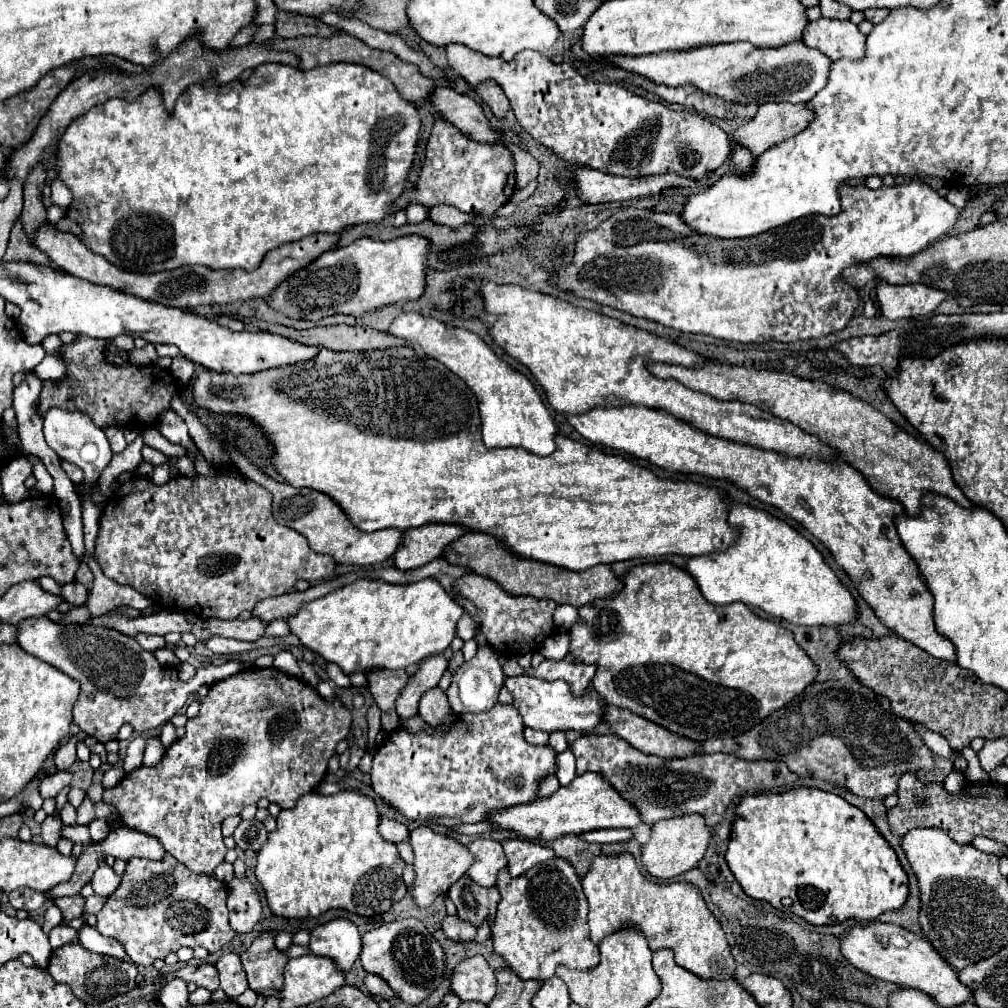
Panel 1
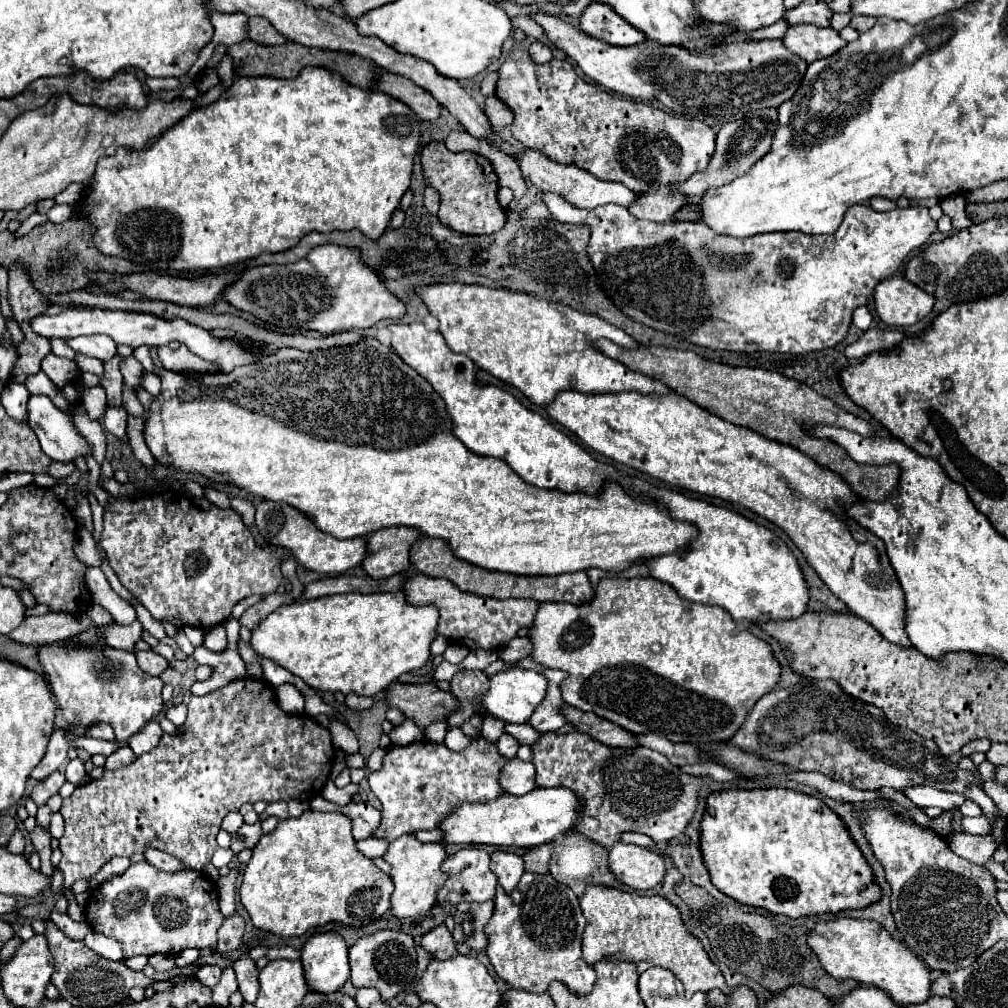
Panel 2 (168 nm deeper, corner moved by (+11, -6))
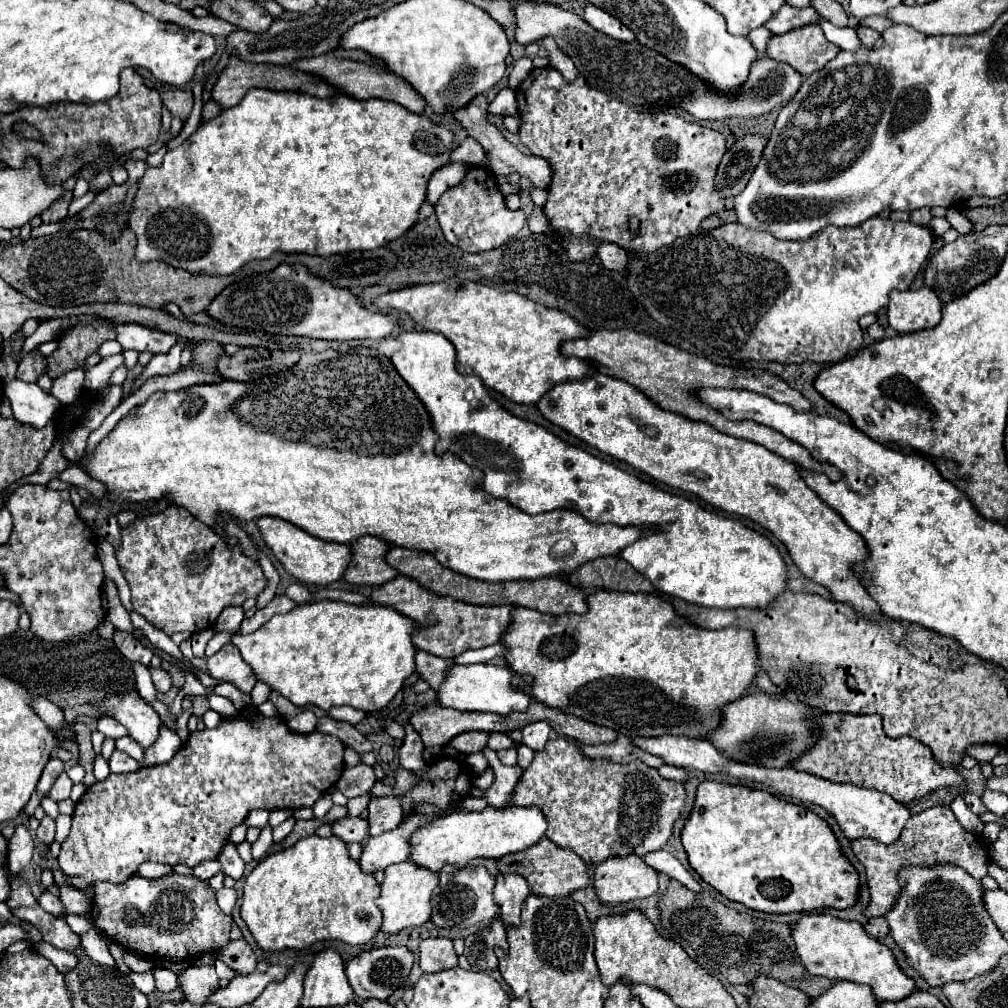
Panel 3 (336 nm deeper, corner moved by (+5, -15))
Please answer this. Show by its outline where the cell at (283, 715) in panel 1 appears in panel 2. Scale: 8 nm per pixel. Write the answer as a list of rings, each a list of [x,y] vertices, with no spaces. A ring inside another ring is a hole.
[[[246,676],[246,678],[234,680],[234,682],[230,682],[230,684],[222,686],[222,688],[218,688],[218,690],[206,694],[206,696],[190,696],[190,702],[188,702],[188,718],[186,718],[186,722],[184,722],[180,728],[184,730],[184,736],[182,736],[182,738],[178,738],[176,734],[164,734],[164,736],[160,738],[160,744],[158,744],[154,750],[150,750],[150,752],[138,756],[136,762],[132,762],[130,766],[120,768],[120,770],[116,770],[116,772],[108,772],[108,770],[106,770],[100,780],[92,780],[92,782],[84,784],[84,786],[76,788],[72,796],[68,796],[68,798],[62,800],[62,810],[60,810],[60,812],[62,812],[64,820],[66,820],[66,830],[64,830],[64,836],[60,838],[62,860],[60,860],[58,868],[64,872],[64,892],[62,892],[62,896],[68,900],[68,910],[66,910],[66,914],[68,914],[70,918],[74,918],[74,920],[84,920],[84,910],[82,910],[82,908],[78,906],[78,902],[76,902],[76,896],[74,896],[74,892],[72,892],[72,884],[74,884],[76,880],[80,880],[80,878],[86,878],[86,876],[96,874],[96,872],[102,868],[102,864],[104,864],[106,860],[110,860],[112,856],[128,856],[128,858],[130,858],[134,852],[142,852],[142,850],[146,850],[146,848],[158,848],[158,850],[162,850],[162,852],[166,852],[166,854],[178,858],[186,868],[200,872],[206,864],[210,864],[210,858],[212,858],[214,850],[218,848],[218,846],[216,846],[216,834],[220,832],[222,818],[224,818],[228,812],[238,812],[242,804],[254,804],[254,802],[258,802],[258,800],[268,802],[268,804],[280,802],[280,800],[284,800],[284,802],[288,802],[288,800],[312,800],[312,798],[316,798],[316,796],[322,792],[322,788],[324,788],[324,784],[326,784],[326,780],[328,780],[328,776],[330,776],[334,758],[336,758],[336,756],[334,756],[334,746],[332,746],[332,740],[330,740],[330,732],[328,732],[324,726],[320,726],[314,718],[306,716],[306,714],[300,716],[300,714],[288,714],[288,712],[284,712],[284,710],[276,704],[274,688],[272,688],[264,678],[250,678],[250,676]]]

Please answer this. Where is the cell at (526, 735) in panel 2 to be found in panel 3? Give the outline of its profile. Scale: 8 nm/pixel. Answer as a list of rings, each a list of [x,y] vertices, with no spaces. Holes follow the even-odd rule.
[[[490,733],[490,737],[488,737],[488,747],[490,747],[492,751],[500,751],[500,749],[510,749],[510,747],[514,747],[514,743],[512,743],[512,739],[510,739],[506,733]]]

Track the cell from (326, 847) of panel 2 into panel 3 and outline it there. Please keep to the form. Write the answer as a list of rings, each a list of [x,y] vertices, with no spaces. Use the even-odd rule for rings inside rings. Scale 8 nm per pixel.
[[[310,835],[300,839],[296,845],[266,855],[254,871],[244,881],[244,897],[240,905],[240,917],[248,925],[252,937],[264,951],[280,951],[280,949],[304,949],[316,941],[344,941],[348,945],[364,945],[378,931],[382,923],[382,913],[376,907],[376,899],[380,897],[380,887],[374,875],[368,875],[360,869],[356,861],[350,859],[346,843],[336,835],[322,839],[318,835]]]

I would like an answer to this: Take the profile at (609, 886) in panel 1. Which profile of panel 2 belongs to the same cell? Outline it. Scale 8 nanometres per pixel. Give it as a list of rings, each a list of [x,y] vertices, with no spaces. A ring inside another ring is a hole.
[[[590,886],[580,898],[580,908],[586,918],[586,930],[582,936],[582,956],[588,964],[598,960],[628,960],[644,972],[652,966],[668,968],[674,972],[686,990],[686,996],[702,990],[710,992],[720,988],[724,994],[732,990],[724,984],[722,972],[708,958],[702,942],[684,930],[680,908],[670,904],[664,896],[634,896],[618,888]]]

